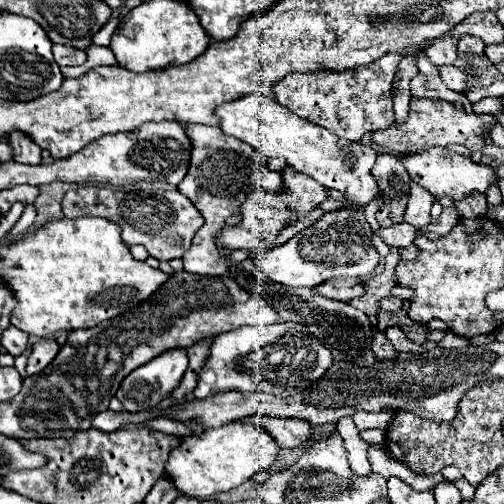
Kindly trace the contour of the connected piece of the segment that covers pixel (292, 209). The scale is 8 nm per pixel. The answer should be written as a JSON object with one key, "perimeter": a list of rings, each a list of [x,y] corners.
{"perimeter":[[[286,167],[282,171],[282,181],[284,181],[284,189],[280,189],[280,193],[264,193],[264,189],[256,189],[248,195],[248,201],[244,201],[244,205],[240,207],[240,213],[242,213],[240,225],[224,227],[216,235],[214,243],[218,245],[218,249],[228,249],[228,251],[270,249],[278,233],[286,229],[292,223],[292,219],[306,217],[310,211],[318,209],[322,201],[328,199],[328,189],[324,189],[324,185],[320,185],[318,181],[314,181],[304,173],[294,171],[292,167]]]}

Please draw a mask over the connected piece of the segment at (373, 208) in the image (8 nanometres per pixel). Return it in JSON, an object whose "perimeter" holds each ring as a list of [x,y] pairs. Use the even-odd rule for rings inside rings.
{"perimeter":[[[374,199],[374,201],[371,201],[364,209],[366,220],[370,223],[373,233],[376,233],[380,228],[380,225],[375,218],[375,214],[379,209],[379,205],[380,202],[377,199]]]}

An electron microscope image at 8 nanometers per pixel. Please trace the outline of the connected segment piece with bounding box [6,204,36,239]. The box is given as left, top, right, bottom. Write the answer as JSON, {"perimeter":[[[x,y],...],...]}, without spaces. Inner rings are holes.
{"perimeter":[[[33,204],[27,205],[17,221],[16,225],[6,235],[6,238],[13,239],[23,234],[35,221],[36,209]]]}

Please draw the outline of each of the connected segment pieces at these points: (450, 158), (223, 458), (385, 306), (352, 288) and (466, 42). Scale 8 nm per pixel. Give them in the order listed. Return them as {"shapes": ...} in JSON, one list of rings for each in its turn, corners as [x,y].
{"shapes":[[[[432,147],[428,151],[406,155],[400,159],[402,159],[404,167],[408,169],[410,177],[418,185],[428,189],[434,197],[450,197],[454,201],[460,201],[462,197],[468,197],[472,193],[486,193],[490,185],[498,185],[498,177],[492,171],[492,167],[474,163],[470,157],[458,155],[458,153],[450,151],[448,147]]],[[[226,423],[216,429],[204,431],[204,435],[182,439],[180,447],[170,453],[164,467],[164,477],[176,485],[176,491],[190,497],[212,497],[240,487],[254,473],[268,469],[280,453],[276,441],[250,423]]],[[[388,295],[388,297],[380,299],[380,309],[382,309],[382,311],[396,313],[400,307],[402,307],[402,299],[398,299],[398,297],[394,297],[394,295]]],[[[338,277],[338,279],[328,279],[324,281],[322,285],[316,287],[320,295],[328,297],[328,299],[336,299],[336,301],[344,301],[348,303],[350,299],[354,297],[360,297],[366,293],[364,289],[364,281],[360,277],[350,277],[350,279],[344,279],[344,277]]],[[[470,35],[462,37],[460,43],[458,43],[458,51],[460,51],[460,53],[470,53],[470,55],[482,55],[482,53],[484,53],[484,47],[486,47],[486,45],[484,45],[480,39],[470,37]]]]}

